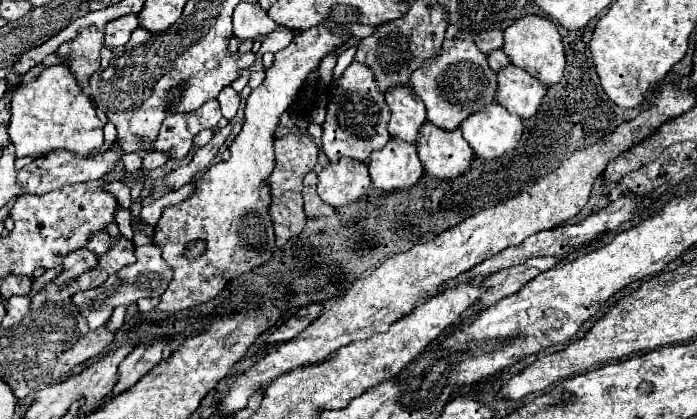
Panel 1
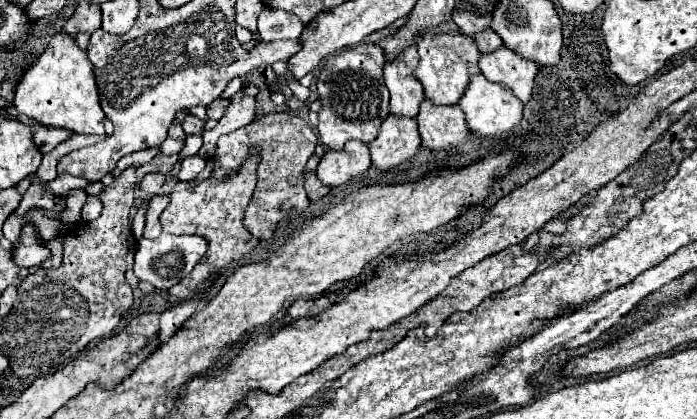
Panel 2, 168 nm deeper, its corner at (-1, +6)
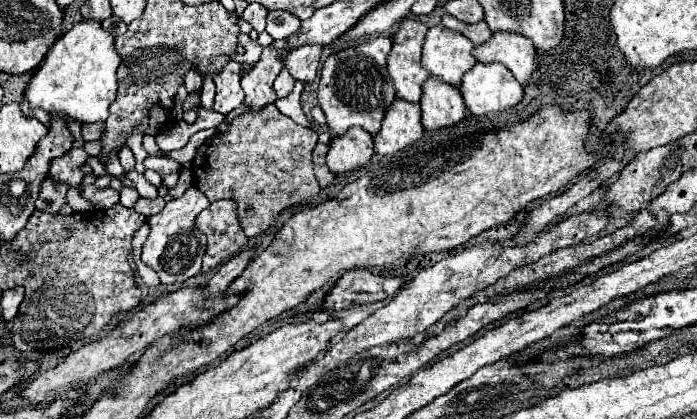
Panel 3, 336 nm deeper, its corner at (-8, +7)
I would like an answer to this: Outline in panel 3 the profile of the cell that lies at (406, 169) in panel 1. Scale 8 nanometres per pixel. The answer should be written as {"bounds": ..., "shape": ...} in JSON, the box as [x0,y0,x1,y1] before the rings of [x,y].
{"bounds":[374,98,422,156],"shape":[[[396,98],[392,106],[386,110],[382,130],[374,136],[374,148],[380,156],[396,154],[412,146],[416,140],[422,138],[422,124],[420,124],[420,106]]]}

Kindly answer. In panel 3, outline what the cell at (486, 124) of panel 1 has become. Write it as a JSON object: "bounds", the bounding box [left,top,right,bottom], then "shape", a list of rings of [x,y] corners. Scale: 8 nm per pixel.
{"bounds":[460,62,524,116],"shape":[[[476,62],[474,68],[464,74],[460,92],[474,116],[508,112],[524,98],[524,88],[514,80],[512,72],[498,62]]]}

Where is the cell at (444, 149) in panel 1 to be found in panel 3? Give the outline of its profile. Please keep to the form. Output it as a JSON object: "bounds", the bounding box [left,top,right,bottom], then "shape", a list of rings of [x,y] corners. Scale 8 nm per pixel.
{"bounds":[420,78,466,130],"shape":[[[428,78],[424,84],[424,94],[420,100],[422,106],[422,126],[426,130],[440,130],[458,124],[466,116],[466,106],[460,96],[460,90],[448,84],[442,84],[438,78]]]}

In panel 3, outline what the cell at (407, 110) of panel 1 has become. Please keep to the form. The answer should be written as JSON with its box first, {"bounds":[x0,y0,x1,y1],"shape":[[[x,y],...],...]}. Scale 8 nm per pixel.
{"bounds":[388,18,430,102],"shape":[[[406,18],[392,40],[392,50],[388,54],[388,74],[394,82],[398,98],[402,100],[420,102],[422,84],[430,76],[420,66],[426,32],[428,28],[420,20]]]}

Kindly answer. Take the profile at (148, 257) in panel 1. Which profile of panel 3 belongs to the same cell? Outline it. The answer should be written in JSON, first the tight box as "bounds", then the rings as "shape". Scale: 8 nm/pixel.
{"bounds":[142,186,208,284],"shape":[[[190,186],[182,198],[166,202],[162,212],[148,218],[150,234],[142,246],[142,260],[158,272],[162,284],[180,284],[200,272],[202,256],[206,252],[206,236],[196,230],[194,220],[196,214],[208,206],[208,198],[196,186]]]}

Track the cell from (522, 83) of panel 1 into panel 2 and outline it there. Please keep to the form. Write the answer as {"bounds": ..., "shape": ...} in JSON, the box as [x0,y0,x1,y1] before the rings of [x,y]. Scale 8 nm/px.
{"bounds":[479,47,537,103],"shape":[[[499,47],[493,53],[483,53],[479,59],[481,73],[493,81],[503,83],[513,89],[513,93],[527,103],[533,93],[533,79],[537,75],[537,65],[507,47]]]}

